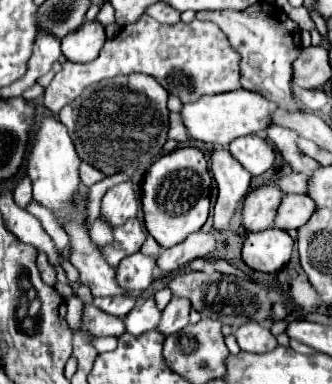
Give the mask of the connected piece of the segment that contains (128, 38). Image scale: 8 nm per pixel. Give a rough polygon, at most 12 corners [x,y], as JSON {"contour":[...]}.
{"contour":[[140,16],[44,92],[58,114],[90,84],[150,74],[182,102],[240,90],[212,22]]}

